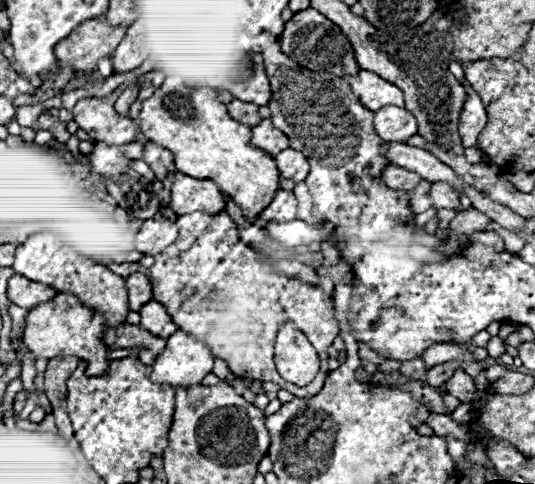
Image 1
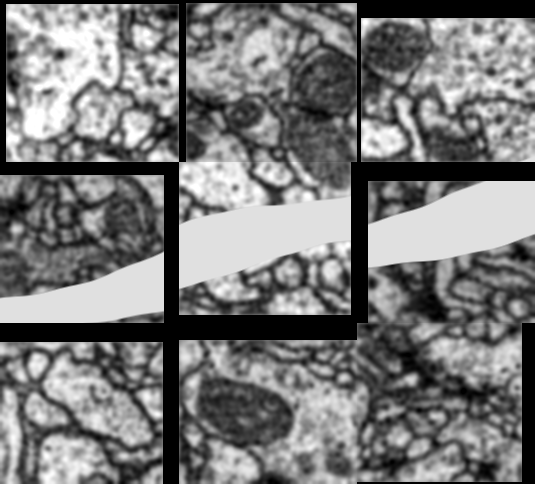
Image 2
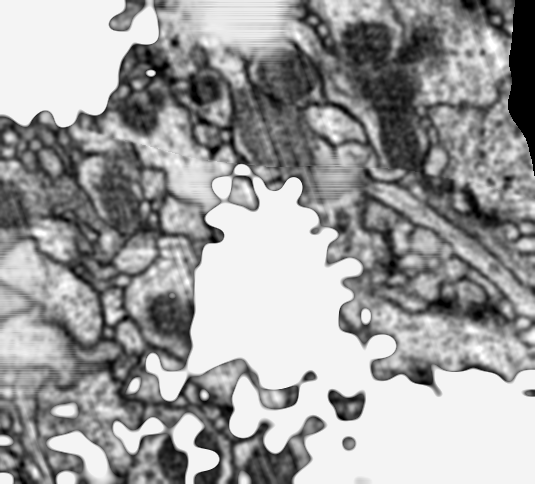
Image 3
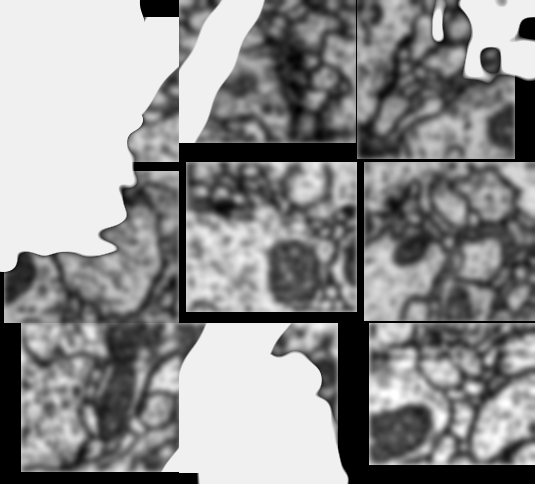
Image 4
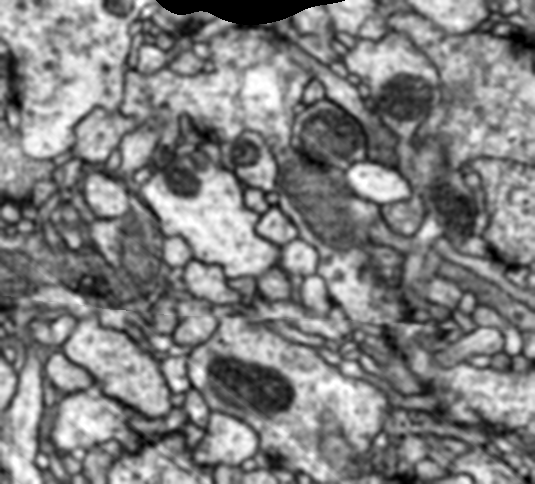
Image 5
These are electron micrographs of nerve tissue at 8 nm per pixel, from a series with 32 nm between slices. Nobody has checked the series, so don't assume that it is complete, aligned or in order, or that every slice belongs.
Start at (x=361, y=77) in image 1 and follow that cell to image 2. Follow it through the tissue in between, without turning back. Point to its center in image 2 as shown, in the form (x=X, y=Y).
(x=374, y=140)

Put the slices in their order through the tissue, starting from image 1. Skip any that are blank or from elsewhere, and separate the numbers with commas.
1, 3, 4, 5, 2

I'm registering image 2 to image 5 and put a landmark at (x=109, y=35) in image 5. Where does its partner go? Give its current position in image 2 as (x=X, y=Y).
(x=98, y=9)

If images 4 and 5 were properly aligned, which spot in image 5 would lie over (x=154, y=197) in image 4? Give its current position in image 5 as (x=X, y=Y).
(x=108, y=452)

